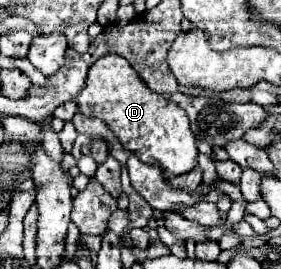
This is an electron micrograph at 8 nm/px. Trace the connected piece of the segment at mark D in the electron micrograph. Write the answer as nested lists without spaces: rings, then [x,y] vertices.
[[[103,56],[89,68],[85,88],[79,94],[79,110],[85,116],[103,120],[115,132],[125,150],[137,154],[145,164],[159,166],[165,178],[187,174],[197,166],[197,140],[185,110],[149,90],[123,56]]]

